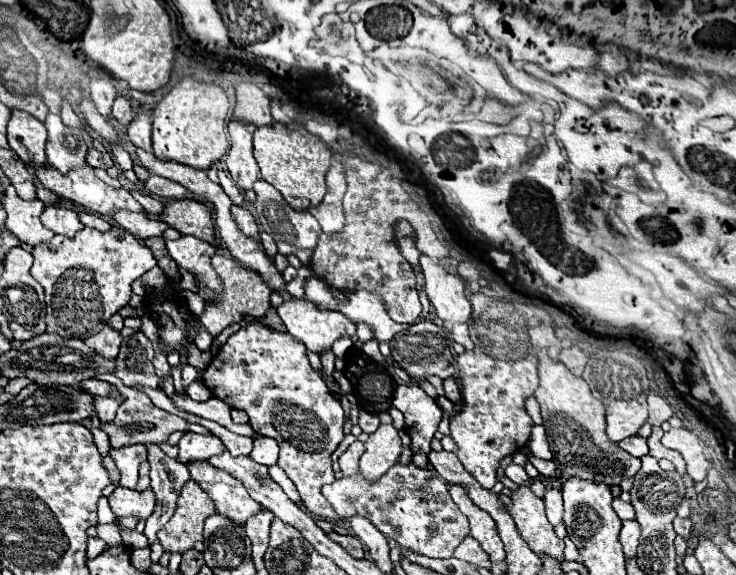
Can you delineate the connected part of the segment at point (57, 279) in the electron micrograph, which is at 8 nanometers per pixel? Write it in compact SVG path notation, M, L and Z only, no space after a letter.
M85 227L75 239L55 235L51 241L33 247L33 257L31 275L45 291L47 331L81 339L99 333L109 317L129 303L131 283L157 265L151 249L121 227L107 233Z

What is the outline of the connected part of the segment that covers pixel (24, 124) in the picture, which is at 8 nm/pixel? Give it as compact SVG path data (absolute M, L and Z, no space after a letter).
M13 111L7 125L9 147L27 165L47 165L45 157L45 137L47 129L41 121L33 119L25 111Z

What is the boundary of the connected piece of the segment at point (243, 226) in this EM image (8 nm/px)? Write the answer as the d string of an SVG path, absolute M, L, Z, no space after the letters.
M233 205L233 215L237 219L237 225L239 229L249 235L249 237L259 237L259 229L257 229L257 223L255 223L255 217L245 209L245 207L239 207L239 205Z

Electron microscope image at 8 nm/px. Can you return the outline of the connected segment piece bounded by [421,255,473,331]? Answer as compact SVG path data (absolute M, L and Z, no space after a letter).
M421 255L421 269L425 275L425 291L435 307L437 317L443 321L443 327L451 331L455 323L467 323L473 309L465 293L465 283L459 275L449 273L443 265Z

